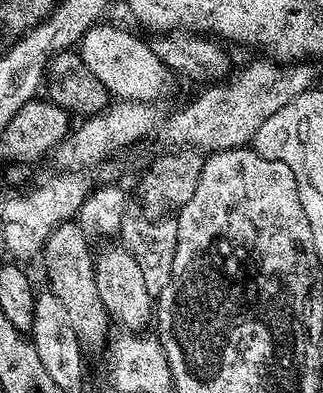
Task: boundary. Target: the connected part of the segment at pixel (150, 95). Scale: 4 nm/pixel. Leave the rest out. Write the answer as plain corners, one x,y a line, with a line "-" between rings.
106,22
96,23
79,41
78,53
86,69
90,69
90,73
102,81
109,96
117,100
152,105
157,102
155,99
170,98
176,91
177,73
154,55
148,41
140,40
124,27
111,27

